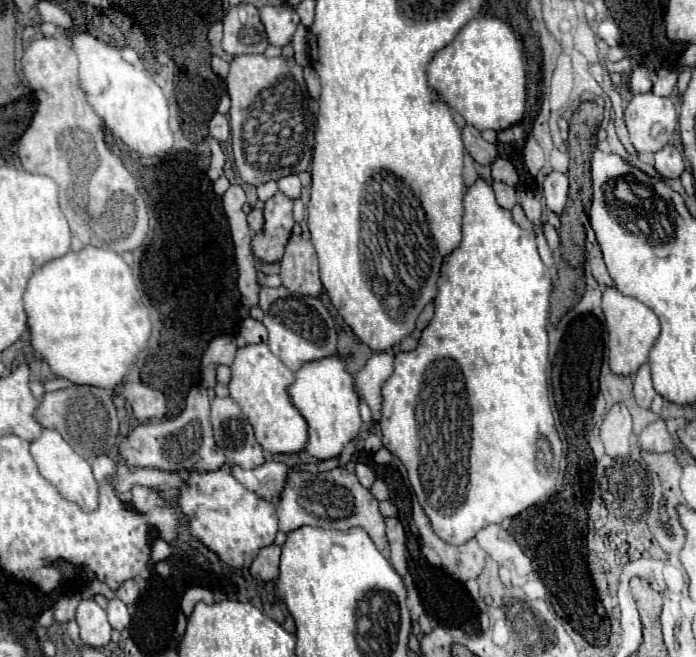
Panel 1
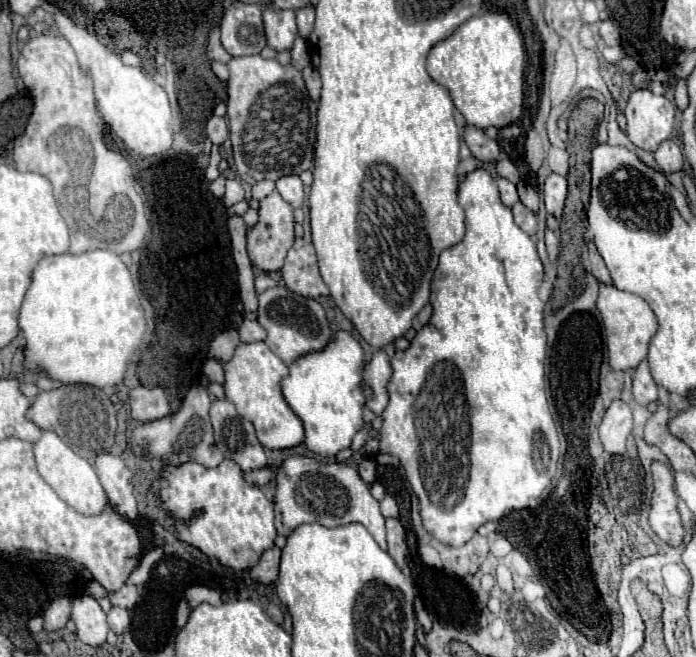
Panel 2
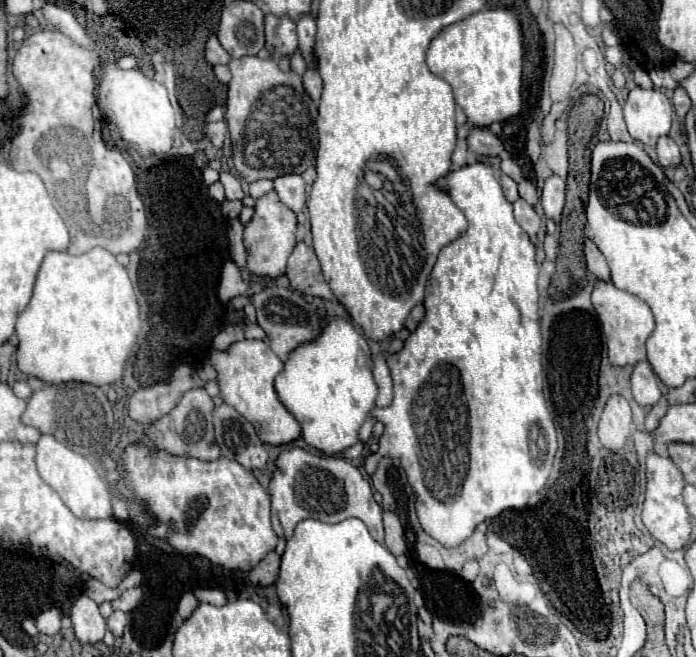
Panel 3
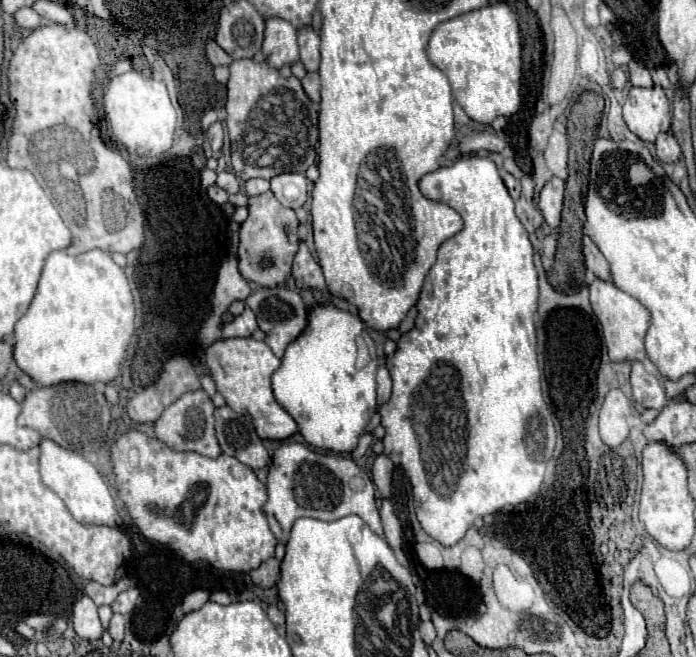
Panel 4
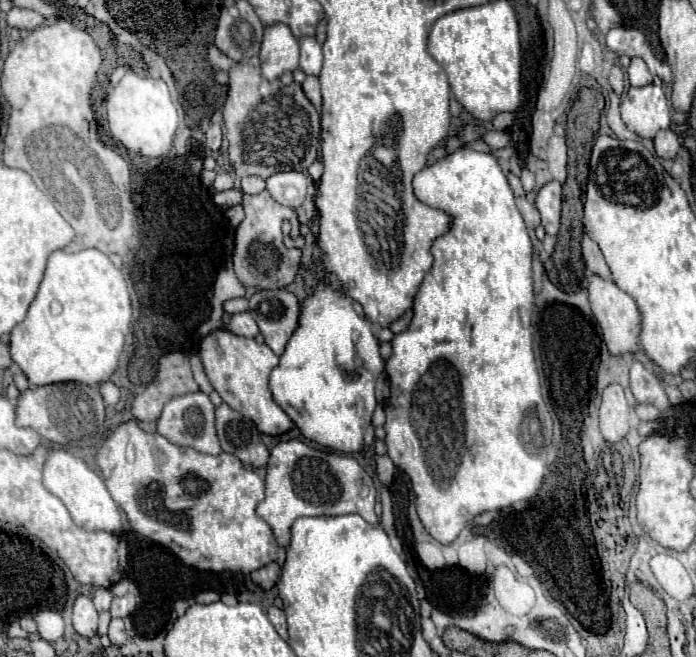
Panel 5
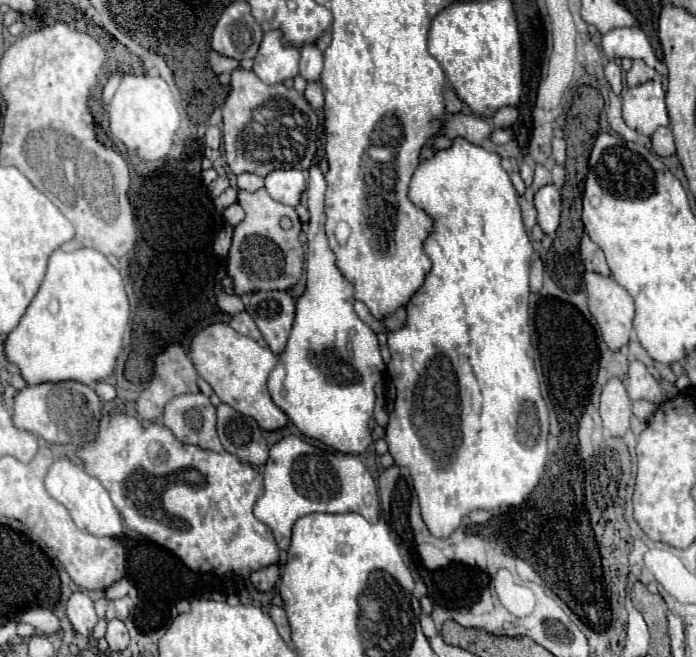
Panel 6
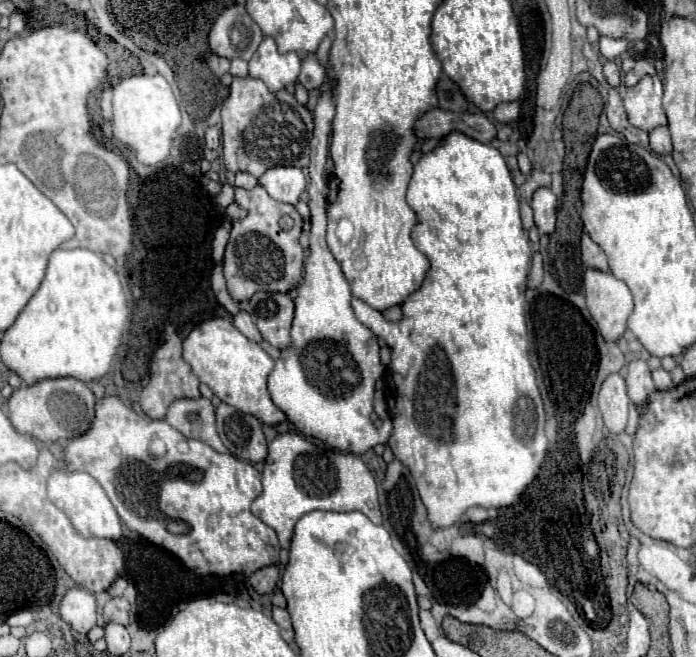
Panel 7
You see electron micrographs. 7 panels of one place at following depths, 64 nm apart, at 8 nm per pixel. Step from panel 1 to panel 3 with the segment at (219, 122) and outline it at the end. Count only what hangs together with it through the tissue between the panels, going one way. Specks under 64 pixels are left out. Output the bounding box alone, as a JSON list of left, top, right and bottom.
[206,120,226,148]

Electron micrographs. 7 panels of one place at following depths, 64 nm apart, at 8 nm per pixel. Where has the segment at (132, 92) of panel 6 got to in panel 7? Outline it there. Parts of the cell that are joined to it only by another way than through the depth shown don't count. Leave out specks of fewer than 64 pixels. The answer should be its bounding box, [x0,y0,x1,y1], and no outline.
[112,76,180,166]

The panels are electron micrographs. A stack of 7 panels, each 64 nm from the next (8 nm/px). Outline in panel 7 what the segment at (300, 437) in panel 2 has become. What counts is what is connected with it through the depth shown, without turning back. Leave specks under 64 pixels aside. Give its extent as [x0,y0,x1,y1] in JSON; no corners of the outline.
[182,318,286,424]

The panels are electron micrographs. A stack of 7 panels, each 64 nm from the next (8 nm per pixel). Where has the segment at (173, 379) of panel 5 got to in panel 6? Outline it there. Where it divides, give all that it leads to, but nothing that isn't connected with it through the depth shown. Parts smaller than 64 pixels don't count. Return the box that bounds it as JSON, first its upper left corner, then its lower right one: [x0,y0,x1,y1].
[138,342,200,420]

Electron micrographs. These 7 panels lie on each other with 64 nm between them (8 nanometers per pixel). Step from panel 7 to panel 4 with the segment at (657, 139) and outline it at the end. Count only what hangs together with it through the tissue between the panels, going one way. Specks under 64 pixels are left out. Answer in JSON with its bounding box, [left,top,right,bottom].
[656,132,680,162]

